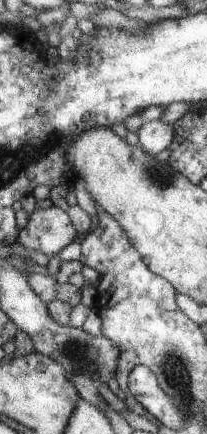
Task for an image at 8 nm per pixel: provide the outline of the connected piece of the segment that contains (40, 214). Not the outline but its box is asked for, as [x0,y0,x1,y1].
[17,208,80,257]

